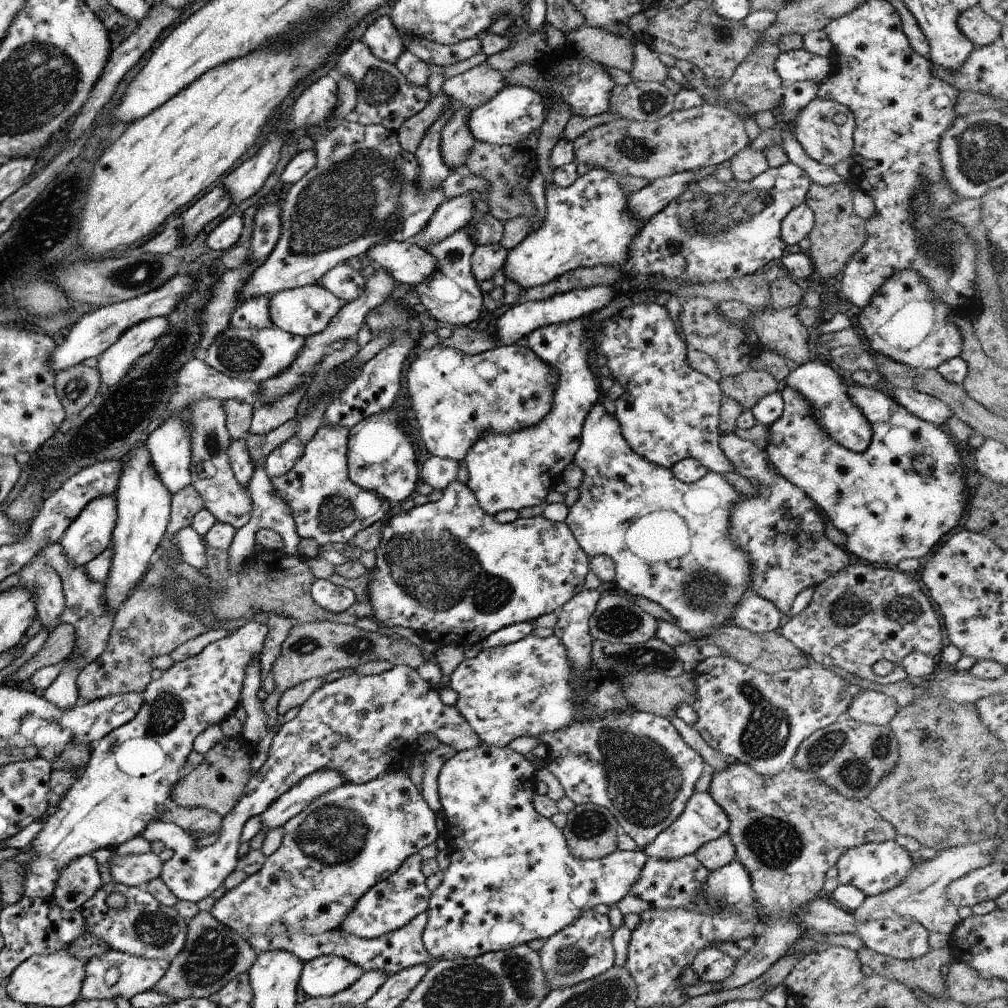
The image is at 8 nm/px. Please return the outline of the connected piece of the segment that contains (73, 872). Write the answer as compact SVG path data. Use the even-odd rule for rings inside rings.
M85 855L65 864L50 897L52 904L65 912L81 909L81 904L103 885L96 863L91 856Z

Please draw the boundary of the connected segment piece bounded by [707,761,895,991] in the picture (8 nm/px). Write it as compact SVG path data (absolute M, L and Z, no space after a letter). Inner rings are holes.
M730 761L725 770L712 772L708 794L715 804L725 812L729 820L726 832L735 852L735 861L739 862L749 874L753 898L761 906L763 918L759 918L760 932L755 936L754 944L745 956L735 961L735 966L727 976L719 982L718 991L739 988L758 978L779 958L785 956L795 940L808 935L793 918L795 912L805 908L809 902L819 898L818 892L825 882L825 873L834 866L841 854L849 848L861 846L863 843L879 843L894 840L894 829L889 822L881 819L865 801L849 800L815 780L809 772L788 766L775 776L759 776L747 764Z

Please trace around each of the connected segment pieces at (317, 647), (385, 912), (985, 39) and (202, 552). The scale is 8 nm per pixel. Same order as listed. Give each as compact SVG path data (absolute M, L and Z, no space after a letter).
M327 621L300 622L289 629L287 638L283 640L281 650L269 669L269 674L273 677L274 689L261 704L263 712L268 716L265 730L269 730L276 723L276 707L281 694L301 682L319 676L325 677L331 672L345 670L345 668L353 669L359 664L373 660L383 660L392 666L409 666L416 670L426 659L423 652L409 641L393 640L389 636L383 636L380 631L366 632L357 626Z
M418 853L409 856L389 878L369 888L355 902L351 912L343 916L341 924L335 930L353 934L363 940L373 940L405 926L417 914L426 911L430 892L425 886L426 877L421 873L422 860Z
M978 5L961 12L960 16L957 16L956 24L959 32L971 42L974 48L981 48L1000 38L1002 29L1001 24L985 15Z
M190 526L177 530L169 540L179 550L179 556L183 563L198 570L205 568L205 564L207 564L206 548L202 543L202 538Z

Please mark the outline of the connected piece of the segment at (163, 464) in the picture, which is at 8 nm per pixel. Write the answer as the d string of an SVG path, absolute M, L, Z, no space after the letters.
M177 414L155 428L144 444L157 480L171 496L190 485L189 428Z

